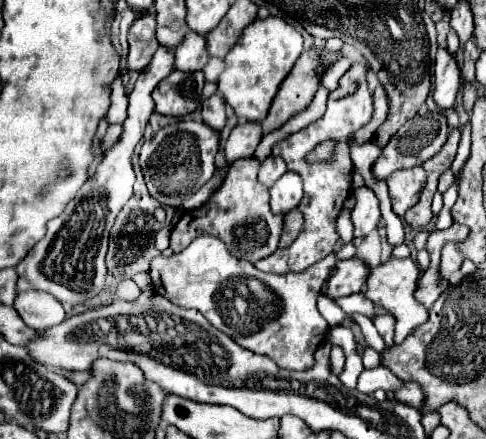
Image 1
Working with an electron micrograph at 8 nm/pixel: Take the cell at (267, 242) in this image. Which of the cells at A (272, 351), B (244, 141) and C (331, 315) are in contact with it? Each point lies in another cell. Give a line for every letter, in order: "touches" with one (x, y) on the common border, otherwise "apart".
A: touches (223, 242)
B: touches (240, 158)
C: apart

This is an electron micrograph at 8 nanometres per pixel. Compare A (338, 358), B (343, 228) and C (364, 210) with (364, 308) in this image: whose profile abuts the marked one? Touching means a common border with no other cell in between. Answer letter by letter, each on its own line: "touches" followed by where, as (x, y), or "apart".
A: apart
B: apart
C: apart

